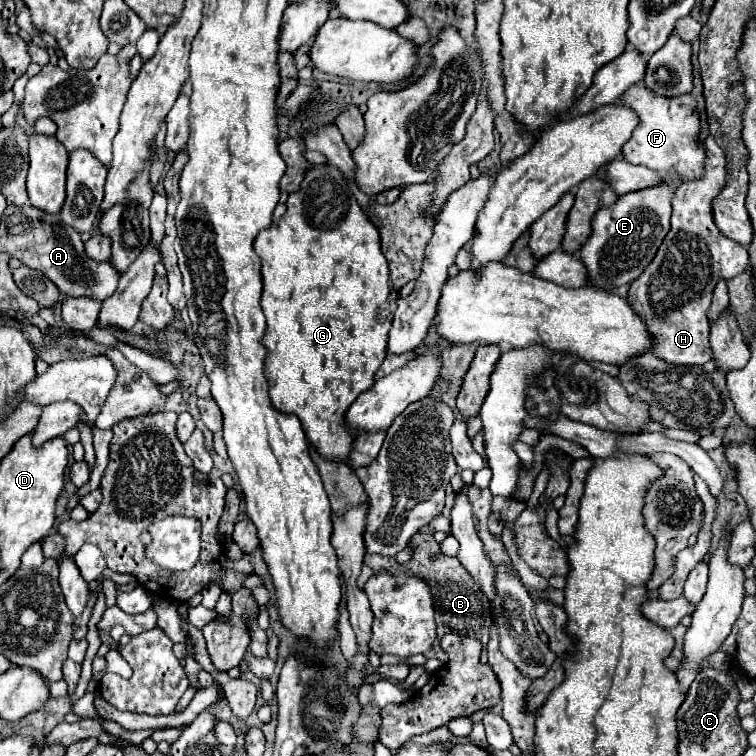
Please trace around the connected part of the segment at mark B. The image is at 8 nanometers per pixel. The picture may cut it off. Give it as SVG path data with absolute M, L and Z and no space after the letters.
M416 532L410 540L414 544L412 550L412 558L404 564L398 564L396 558L390 556L382 556L382 554L368 554L364 558L364 564L370 566L374 572L380 570L388 570L388 572L412 572L412 574L420 574L428 580L428 584L432 584L432 594L436 596L436 624L438 624L438 636L436 636L436 644L430 648L430 652L426 652L426 658L438 658L442 662L448 662L448 656L444 654L444 650L440 648L440 640L444 634L448 632L456 632L460 636L476 636L482 642L484 654L482 658L486 660L486 644L488 644L488 630L492 624L492 612L490 612L490 604L488 598L480 592L480 588L476 588L476 582L472 580L472 576L468 576L468 572L464 570L464 566L458 562L458 558L450 558L444 556L440 552L438 542L434 540L432 534L428 532Z

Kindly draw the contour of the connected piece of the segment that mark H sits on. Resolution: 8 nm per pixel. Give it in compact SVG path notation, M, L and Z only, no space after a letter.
M706 138L704 174L700 178L684 180L672 198L672 228L658 248L652 264L630 284L628 304L644 320L650 338L652 354L668 364L702 366L714 358L710 348L710 322L708 308L712 302L714 286L720 278L732 278L744 272L748 254L740 244L726 238L712 220L712 200L724 188L724 152L712 140Z

